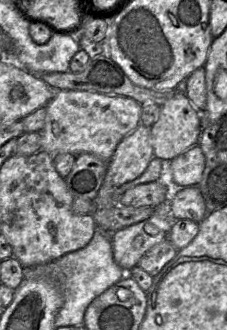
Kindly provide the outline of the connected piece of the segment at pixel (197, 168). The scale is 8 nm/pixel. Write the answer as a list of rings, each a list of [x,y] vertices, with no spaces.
[[[199,145],[189,148],[187,151],[172,159],[168,163],[176,187],[196,186],[201,181],[206,159]]]

